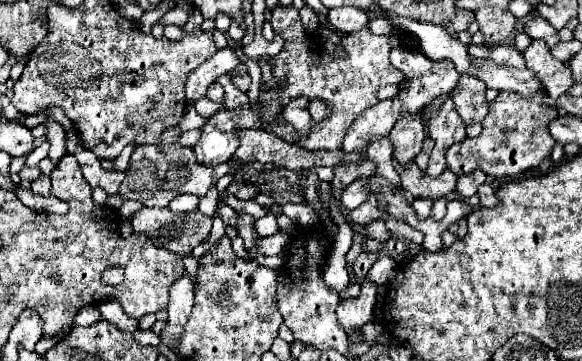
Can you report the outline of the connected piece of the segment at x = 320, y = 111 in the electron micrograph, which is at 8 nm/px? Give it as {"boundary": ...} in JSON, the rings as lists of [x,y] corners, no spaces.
{"boundary":[[[311,100],[307,110],[311,114],[311,124],[319,124],[319,120],[325,120],[327,112],[331,112],[331,108],[327,108],[327,104],[319,104],[319,100]]]}

